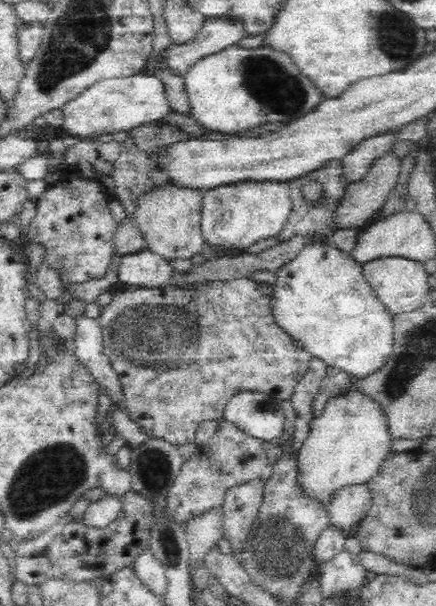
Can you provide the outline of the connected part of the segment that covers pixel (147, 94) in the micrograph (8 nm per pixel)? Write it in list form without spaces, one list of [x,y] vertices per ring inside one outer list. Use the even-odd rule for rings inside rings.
[[[147,72],[123,78],[106,78],[85,86],[77,96],[69,98],[61,106],[62,127],[68,135],[84,138],[93,133],[115,133],[136,125],[157,120],[165,115],[171,106],[165,99],[163,83]]]

